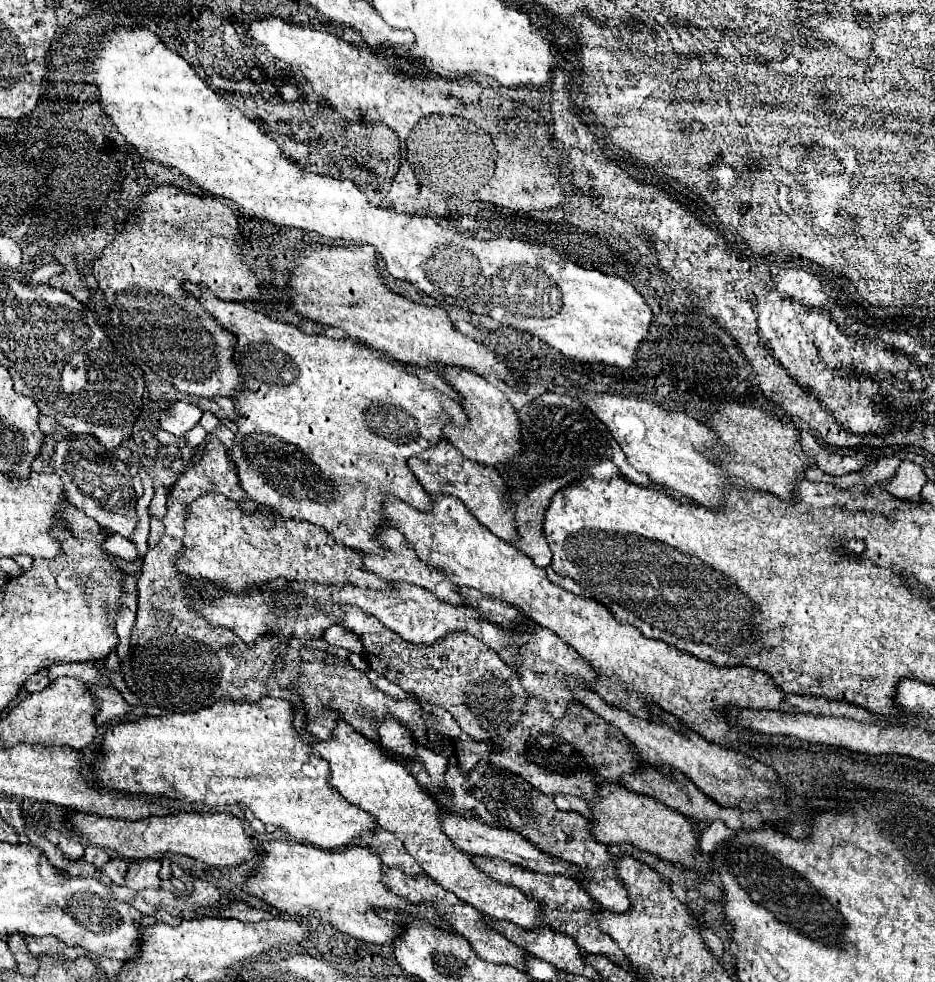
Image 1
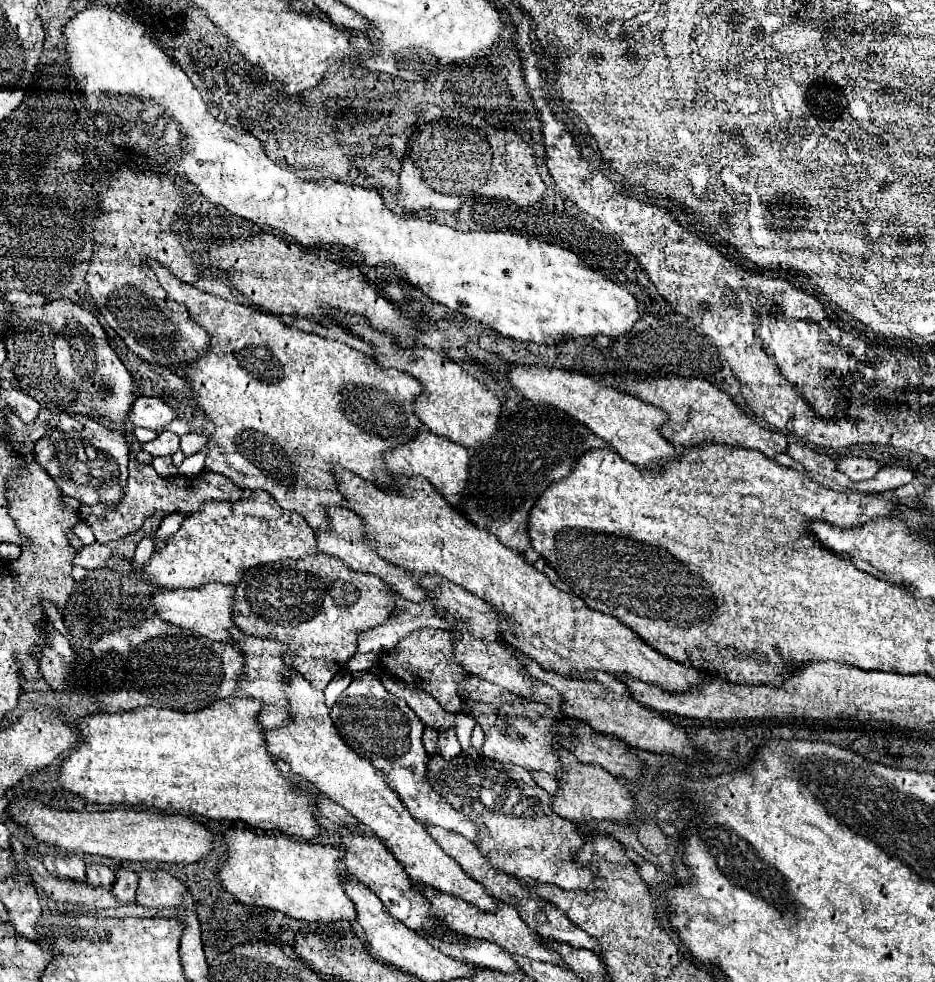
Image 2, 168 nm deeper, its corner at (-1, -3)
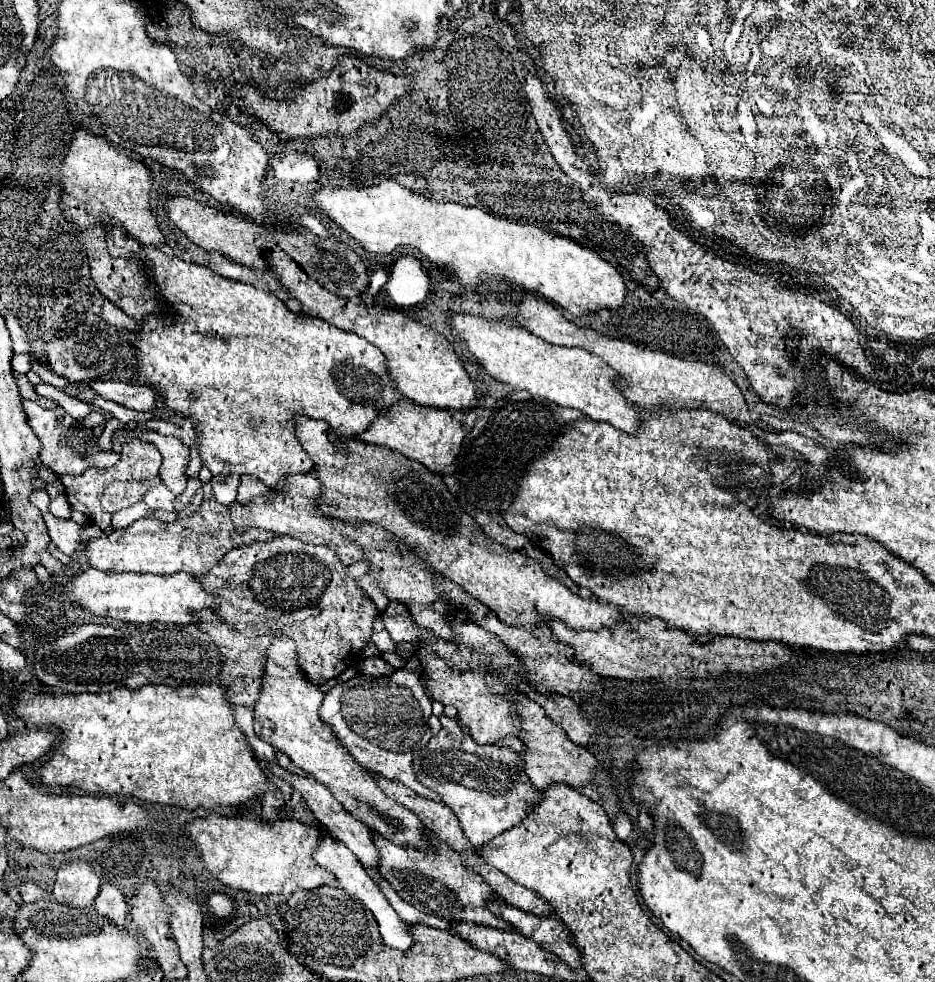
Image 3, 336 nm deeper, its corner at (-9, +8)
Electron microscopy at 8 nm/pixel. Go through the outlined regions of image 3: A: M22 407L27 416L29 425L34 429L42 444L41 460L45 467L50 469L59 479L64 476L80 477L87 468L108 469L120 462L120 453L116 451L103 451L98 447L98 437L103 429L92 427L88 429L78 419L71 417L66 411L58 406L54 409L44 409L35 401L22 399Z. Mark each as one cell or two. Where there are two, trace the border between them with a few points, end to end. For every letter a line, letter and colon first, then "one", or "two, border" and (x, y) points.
A: one

